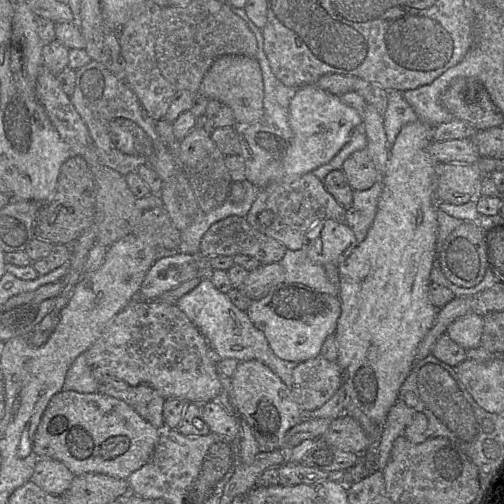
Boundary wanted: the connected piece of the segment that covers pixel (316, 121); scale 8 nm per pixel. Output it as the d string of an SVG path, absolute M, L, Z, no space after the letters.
M307 84L292 91L288 119L293 137L287 142L282 159L283 179L276 179L272 183L289 184L328 163L350 141L353 132L363 123L358 111L343 104L338 96L314 84Z

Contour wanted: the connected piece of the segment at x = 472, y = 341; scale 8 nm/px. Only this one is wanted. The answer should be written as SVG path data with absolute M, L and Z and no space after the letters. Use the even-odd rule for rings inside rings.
M469 312L455 319L446 329L446 334L462 348L470 349L481 345L483 315Z

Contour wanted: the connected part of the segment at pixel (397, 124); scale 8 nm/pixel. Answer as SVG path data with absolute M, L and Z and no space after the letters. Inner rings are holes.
M397 90L386 91L388 105L383 115L383 124L390 152L390 148L402 127L418 121L418 118L415 111L404 99L403 92Z

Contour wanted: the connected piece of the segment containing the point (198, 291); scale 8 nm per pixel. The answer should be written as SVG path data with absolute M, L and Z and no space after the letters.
M204 278L191 291L175 303L207 340L211 352L217 359L235 359L238 362L258 360L269 367L289 388L293 383L293 369L298 364L277 357L271 350L262 331L257 329L245 311L239 310L227 297Z

